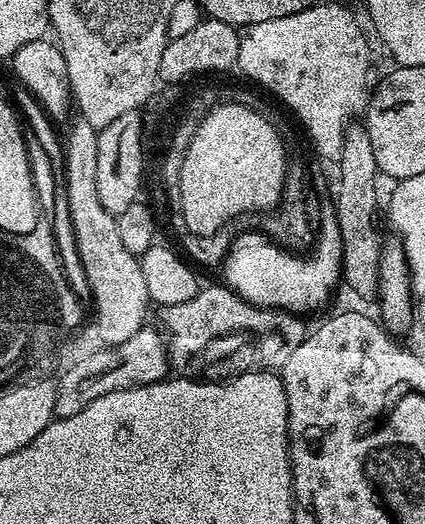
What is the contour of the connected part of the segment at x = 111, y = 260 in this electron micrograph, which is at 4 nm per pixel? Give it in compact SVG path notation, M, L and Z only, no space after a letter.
M78 119L67 133L64 133L64 148L66 151L66 182L68 183L68 211L72 211L72 227L76 235L76 247L84 267L84 275L88 275L88 283L92 287L92 296L99 299L101 312L96 316L98 323L98 337L103 346L113 347L132 339L136 331L140 331L147 324L146 312L152 309L152 302L148 295L148 287L144 287L144 271L142 262L124 242L120 240L118 219L109 213L100 203L100 195L96 195L96 147L98 146L99 130L92 127L92 123Z

